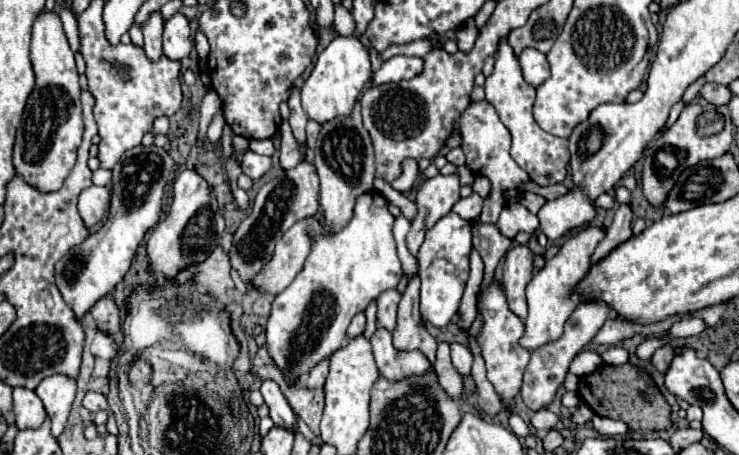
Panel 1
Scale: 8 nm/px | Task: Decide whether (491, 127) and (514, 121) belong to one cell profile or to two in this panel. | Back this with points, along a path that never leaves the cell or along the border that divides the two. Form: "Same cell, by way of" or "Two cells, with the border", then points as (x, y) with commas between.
Two cells, with the border (485, 101), (494, 106), (500, 120), (510, 131), (510, 154), (516, 161), (516, 164), (528, 173), (530, 182)

